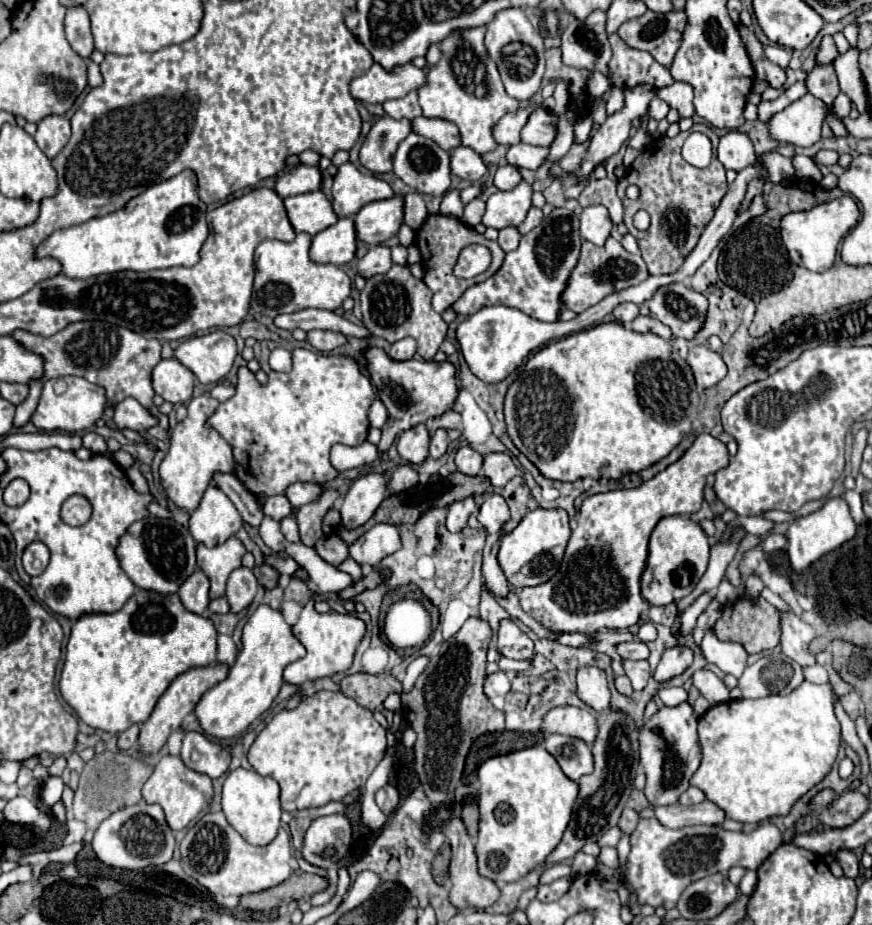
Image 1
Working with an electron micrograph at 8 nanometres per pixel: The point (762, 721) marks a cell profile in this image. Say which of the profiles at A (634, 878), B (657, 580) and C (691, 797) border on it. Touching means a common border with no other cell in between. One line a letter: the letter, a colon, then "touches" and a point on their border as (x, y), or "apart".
A: touches (761, 822)
B: apart
C: touches (701, 790)

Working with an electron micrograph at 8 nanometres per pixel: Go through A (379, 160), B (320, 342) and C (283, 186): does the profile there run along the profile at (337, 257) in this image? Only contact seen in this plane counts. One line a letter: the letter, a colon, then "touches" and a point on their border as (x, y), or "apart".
A: apart
B: apart
C: apart

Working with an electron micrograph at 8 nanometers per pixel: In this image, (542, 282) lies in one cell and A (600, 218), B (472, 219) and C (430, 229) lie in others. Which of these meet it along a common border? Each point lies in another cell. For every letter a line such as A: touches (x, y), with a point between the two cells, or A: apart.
A: touches (578, 229)
B: apart
C: touches (480, 281)

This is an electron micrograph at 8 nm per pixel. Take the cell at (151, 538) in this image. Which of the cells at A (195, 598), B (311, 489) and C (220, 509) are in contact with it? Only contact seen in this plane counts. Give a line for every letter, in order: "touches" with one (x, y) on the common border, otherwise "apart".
A: touches (185, 580)
B: apart
C: touches (192, 535)

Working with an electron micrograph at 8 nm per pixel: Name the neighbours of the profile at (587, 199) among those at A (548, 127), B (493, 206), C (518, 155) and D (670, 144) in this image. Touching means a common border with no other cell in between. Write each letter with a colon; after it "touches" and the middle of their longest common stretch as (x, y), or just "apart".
A: apart
B: apart
C: apart
D: touches (621, 201)

